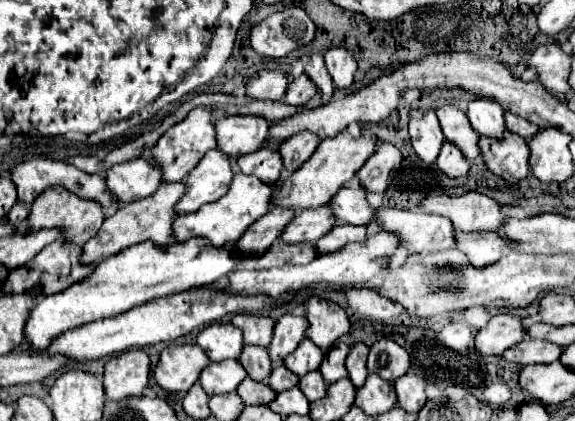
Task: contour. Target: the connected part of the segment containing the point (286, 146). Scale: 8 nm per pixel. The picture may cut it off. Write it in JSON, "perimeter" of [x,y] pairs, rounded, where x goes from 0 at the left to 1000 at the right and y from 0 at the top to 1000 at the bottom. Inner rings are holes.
{"perimeter":[[[522,314],[522,323],[508,323],[508,333],[494,333],[494,342],[487,342],[494,404],[501,413],[518,404],[546,366],[553,337],[557,333],[550,333],[550,323],[543,323],[539,314]]]}

